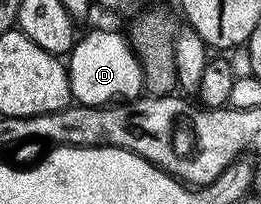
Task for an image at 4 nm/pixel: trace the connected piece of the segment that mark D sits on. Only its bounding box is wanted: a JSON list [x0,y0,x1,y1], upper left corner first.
[66,31,144,107]

